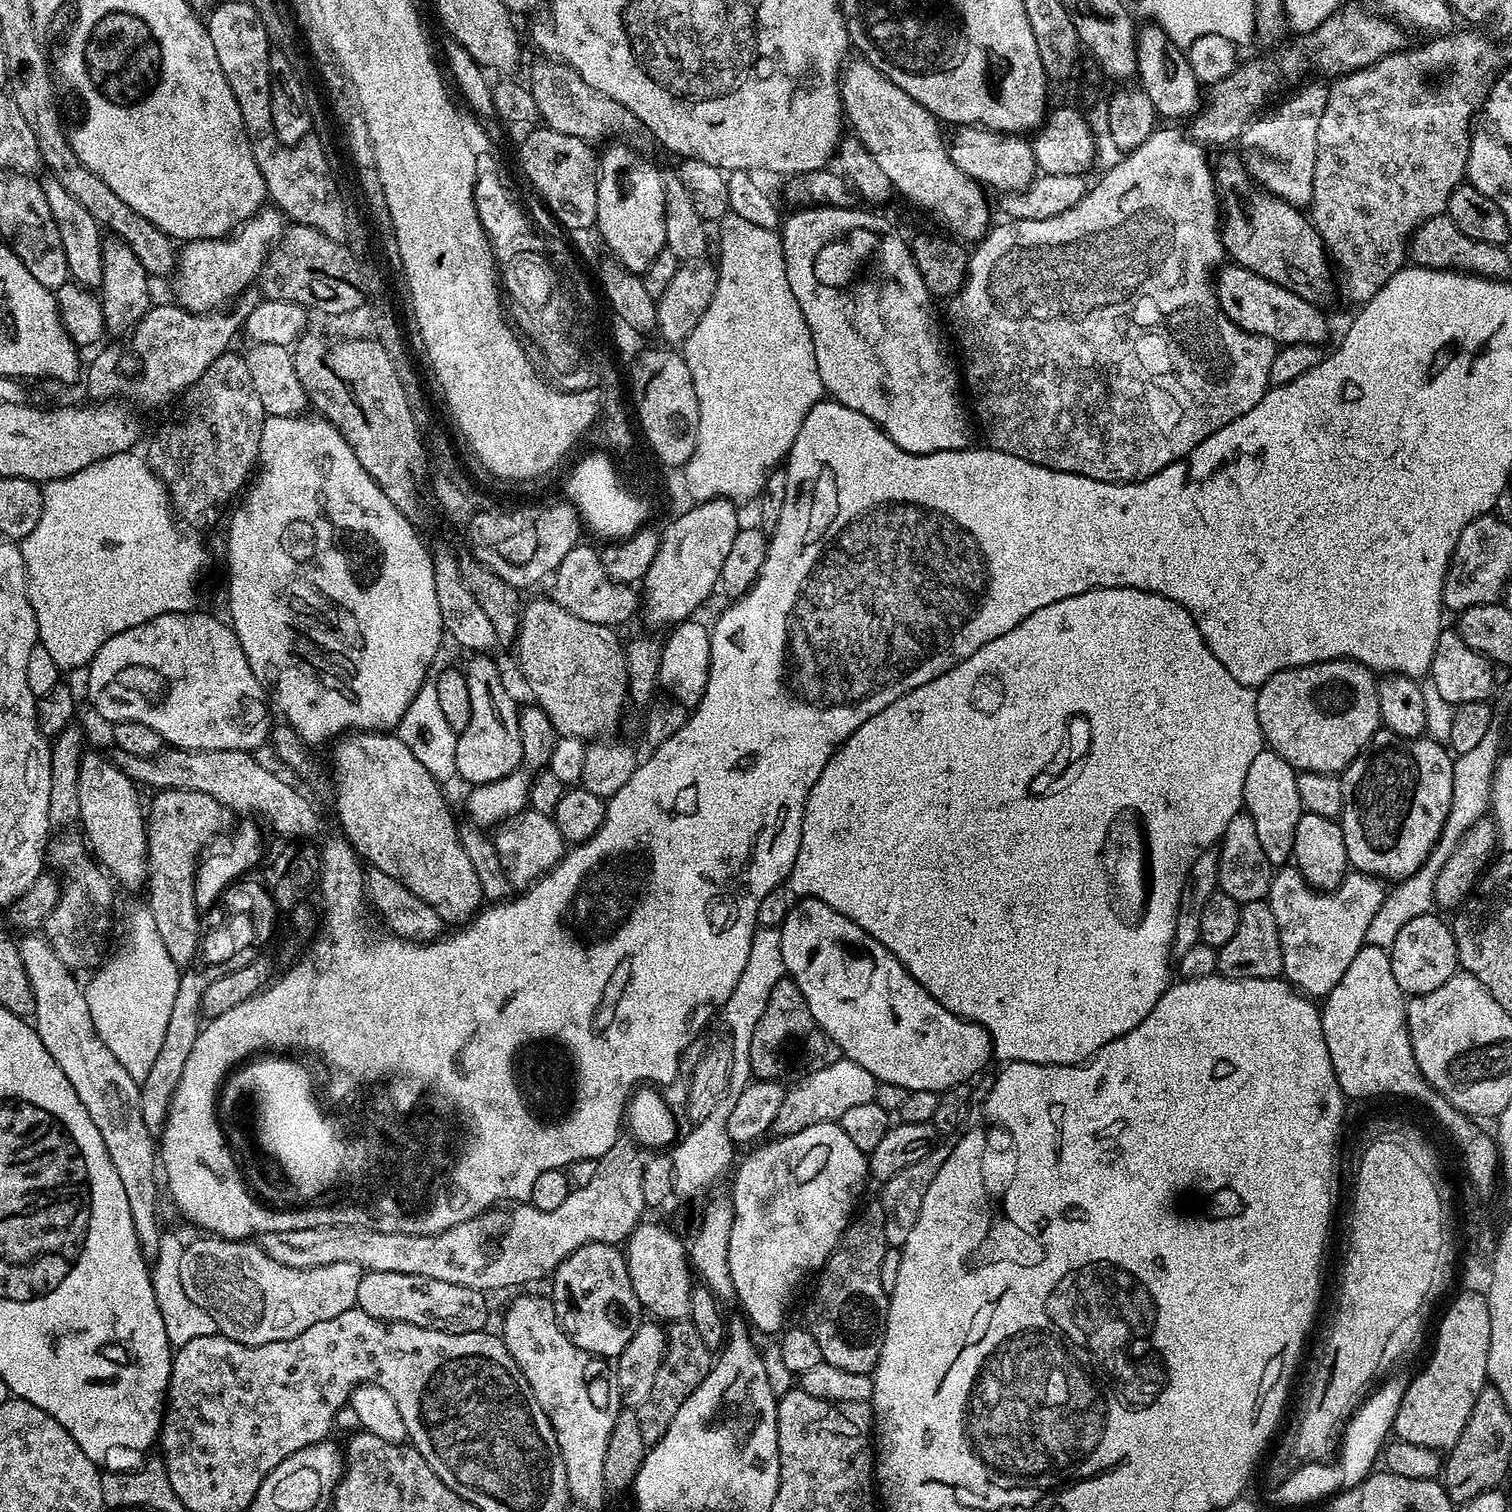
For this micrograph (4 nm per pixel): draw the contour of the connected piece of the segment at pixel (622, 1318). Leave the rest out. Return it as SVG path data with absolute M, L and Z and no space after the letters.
M594 1242L574 1250L552 1273L550 1283L556 1317L574 1346L593 1357L615 1358L626 1350L626 1342L642 1322L642 1309L630 1282L628 1257L617 1245Z

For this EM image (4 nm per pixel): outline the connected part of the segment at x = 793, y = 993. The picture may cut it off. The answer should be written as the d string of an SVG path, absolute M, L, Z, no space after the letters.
M791 978L779 980L770 990L770 998L766 1002L766 1010L762 1018L758 1018L758 1026L754 1026L754 1038L750 1038L750 1069L756 1080L773 1080L775 1072L784 1064L784 1047L788 1040L800 1040L800 1048L813 1060L813 1065L823 1066L841 1060L839 1046L816 1026L816 1019L810 1014L810 1006L806 1006L806 998L802 998L802 990L798 990Z

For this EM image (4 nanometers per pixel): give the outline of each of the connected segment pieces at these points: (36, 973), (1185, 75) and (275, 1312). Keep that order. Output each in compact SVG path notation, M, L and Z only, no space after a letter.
M28 934L24 941L19 941L20 957L24 963L26 970L26 978L30 978L30 990L34 990L34 1027L38 1038L42 1038L42 1046L46 1046L46 1050L50 1050L50 1058L54 1058L54 1062L58 1062L58 1066L62 1068L62 1074L66 1074L66 1078L70 1078L70 1086L74 1086L74 1094L78 1094L78 1098L82 1098L82 1106L86 1106L86 1114L90 1114L90 1119L94 1121L94 1128L98 1130L98 1134L102 1134L102 1142L106 1142L106 1154L110 1154L110 1162L114 1162L114 1170L118 1170L118 1178L122 1178L122 1187L126 1189L126 1202L130 1202L130 1218L134 1218L134 1234L138 1238L141 1249L145 1257L155 1257L156 1247L162 1235L162 1227L160 1228L160 1192L162 1196L162 1188L156 1185L156 1176L158 1180L158 1144L154 1139L153 1133L146 1130L146 1122L142 1122L142 1106L140 1105L140 1086L138 1081L130 1078L130 1074L126 1074L122 1062L118 1062L118 1058L114 1058L114 1054L110 1054L110 1050L106 1050L106 1046L102 1042L102 1038L98 1038L98 1030L94 1030L94 1018L90 1018L90 1006L86 1006L86 998L84 997L84 988L75 980L73 969L68 968L62 962L62 958L56 956L56 951L48 945L47 939L40 934Z
M1148 22L1145 28L1141 27L1136 34L1136 73L1138 75L1139 87L1144 89L1146 98L1156 107L1157 117L1164 118L1169 116L1169 121L1180 122L1185 118L1191 118L1200 111L1202 107L1202 84L1196 79L1194 70L1188 61L1185 49L1180 48L1172 39L1161 29L1157 28L1155 23Z
M211 1234L201 1237L201 1240L189 1239L185 1243L182 1258L178 1261L182 1290L186 1290L190 1302L202 1306L202 1310L214 1318L219 1335L234 1342L265 1344L289 1340L314 1326L314 1322L338 1318L338 1314L356 1307L362 1270L354 1262L330 1262L313 1268L282 1266L282 1262L274 1262L270 1254L263 1252L259 1243L225 1240Z

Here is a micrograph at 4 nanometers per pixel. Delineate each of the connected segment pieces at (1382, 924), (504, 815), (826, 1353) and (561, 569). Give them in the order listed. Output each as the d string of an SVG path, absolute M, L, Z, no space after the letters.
M1496 716L1490 724L1485 735L1466 754L1456 756L1453 759L1452 769L1454 770L1454 783L1451 790L1450 813L1447 815L1446 822L1443 823L1442 834L1439 840L1427 856L1426 862L1414 874L1406 879L1399 881L1385 895L1382 906L1371 919L1370 926L1367 927L1366 942L1372 945L1378 945L1380 948L1390 948L1394 938L1398 936L1398 931L1406 922L1412 918L1427 915L1435 905L1434 892L1435 882L1448 858L1453 854L1461 838L1473 824L1479 819L1485 817L1491 809L1492 801L1492 782L1496 773L1496 765L1499 763L1499 757L1502 747L1505 743L1504 719Z
M537 706L520 708L520 733L524 739L522 766L516 771L506 774L506 778L498 778L493 784L477 784L469 791L472 793L468 796L467 819L481 829L495 829L511 820L518 813L525 811L529 807L528 791L532 786L533 775L549 767L551 754L554 753L558 737L550 718L543 709Z
M872 1202L863 1208L864 1205L848 1221L848 1228L842 1234L838 1246L815 1277L816 1289L813 1290L812 1301L808 1304L806 1326L810 1334L814 1334L814 1339L822 1350L824 1363L838 1366L838 1370L871 1374L875 1372L880 1357L888 1317L889 1293L882 1286L880 1267L889 1244L886 1242L886 1218L882 1206L879 1202Z
M580 542L572 548L551 577L551 599L558 606L570 610L570 614L578 614L585 622L598 622L609 626L621 626L632 615L638 612L638 592L631 584L612 580L600 561L600 552L597 549L587 548Z

